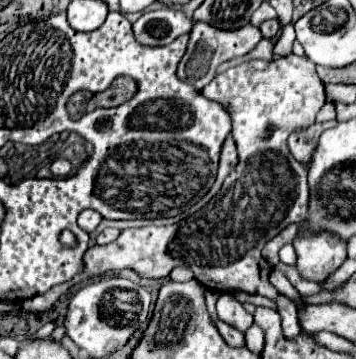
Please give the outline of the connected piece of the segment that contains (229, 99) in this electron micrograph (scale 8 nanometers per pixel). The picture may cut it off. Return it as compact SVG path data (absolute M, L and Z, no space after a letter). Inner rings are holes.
M296 54L272 62L250 60L216 74L214 80L202 88L202 96L222 102L232 116L232 138L236 140L240 162L224 180L222 190L202 210L178 224L128 228L114 242L88 248L84 254L86 270L78 274L78 278L26 300L22 304L26 312L46 312L72 286L106 272L130 268L142 278L164 278L174 266L186 266L194 272L194 278L210 290L248 292L270 298L282 316L284 336L296 338L300 334L298 308L270 284L272 266L262 258L260 250L270 238L280 234L282 228L306 218L306 166L288 152L286 138L294 130L312 126L318 110L326 102L316 64Z

